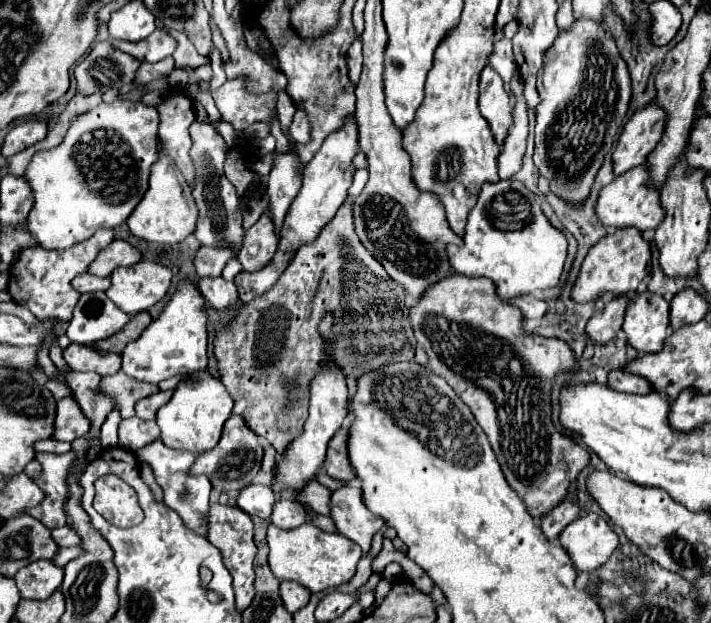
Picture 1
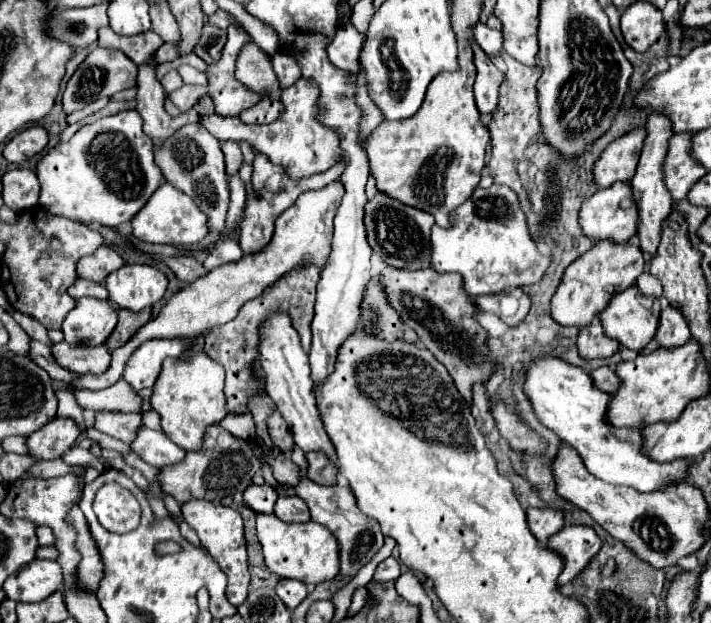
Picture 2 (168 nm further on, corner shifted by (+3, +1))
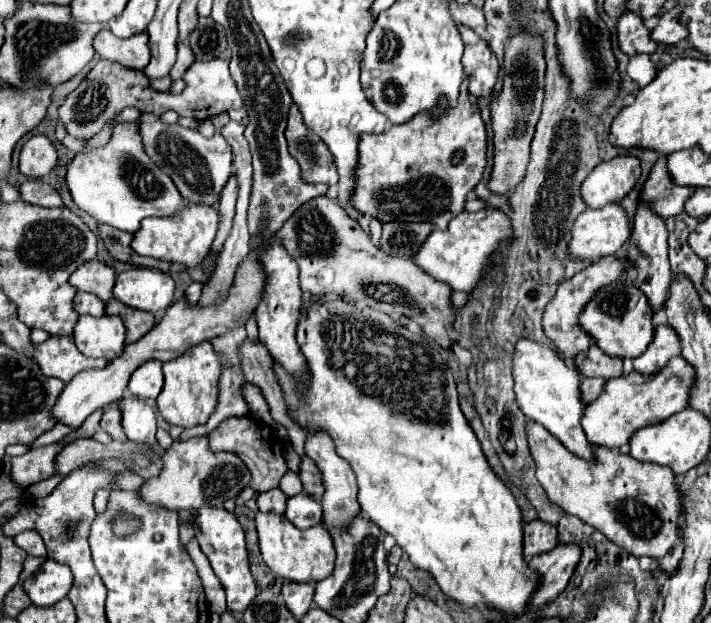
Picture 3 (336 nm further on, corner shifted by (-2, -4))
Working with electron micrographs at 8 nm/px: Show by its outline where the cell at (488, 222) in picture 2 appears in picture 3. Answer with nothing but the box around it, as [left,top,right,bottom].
[413,206,515,292]

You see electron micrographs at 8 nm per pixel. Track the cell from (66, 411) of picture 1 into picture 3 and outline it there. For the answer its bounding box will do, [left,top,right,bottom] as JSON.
[11,440,67,486]

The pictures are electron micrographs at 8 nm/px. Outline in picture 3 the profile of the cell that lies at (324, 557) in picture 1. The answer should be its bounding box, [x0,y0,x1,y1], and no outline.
[255,512,335,584]

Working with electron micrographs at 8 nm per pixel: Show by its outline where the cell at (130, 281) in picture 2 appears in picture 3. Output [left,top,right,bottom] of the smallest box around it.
[113,268,175,314]

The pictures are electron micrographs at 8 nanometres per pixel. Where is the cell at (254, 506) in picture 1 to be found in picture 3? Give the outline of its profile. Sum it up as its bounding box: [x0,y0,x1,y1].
[257,488,287,514]

